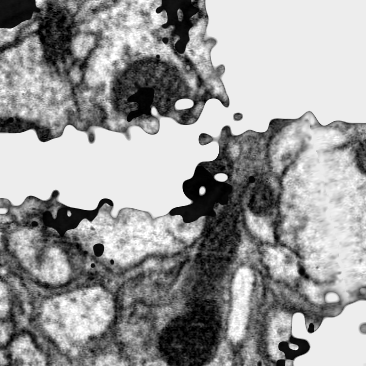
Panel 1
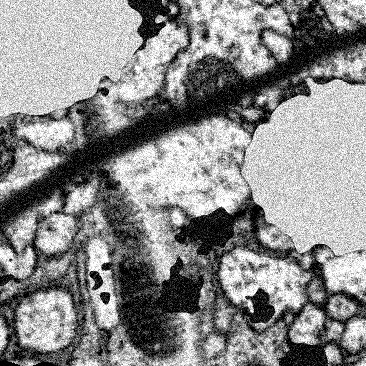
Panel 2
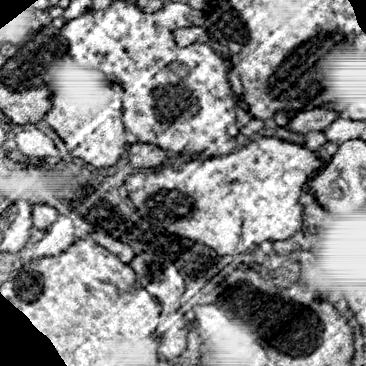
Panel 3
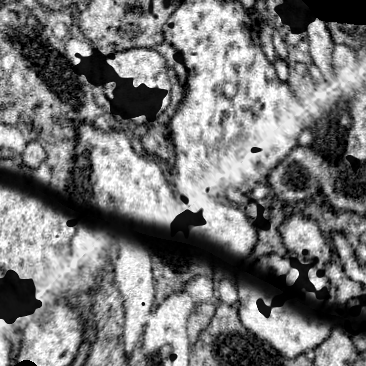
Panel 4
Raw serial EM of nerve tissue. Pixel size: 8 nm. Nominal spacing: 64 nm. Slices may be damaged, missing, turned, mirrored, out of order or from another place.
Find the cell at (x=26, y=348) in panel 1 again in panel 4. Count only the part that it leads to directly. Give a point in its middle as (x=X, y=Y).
(x=336, y=357)

